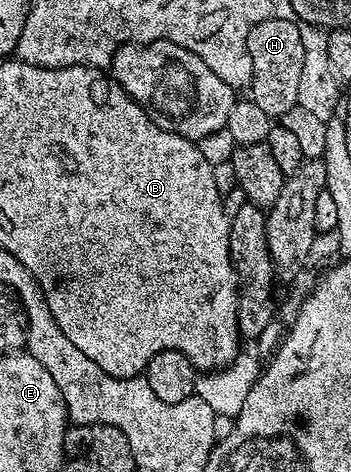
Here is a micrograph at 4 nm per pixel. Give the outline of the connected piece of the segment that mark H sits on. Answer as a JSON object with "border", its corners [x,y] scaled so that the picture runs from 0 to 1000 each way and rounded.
{"border":[[[758,40],[721,53],[704,72],[709,129],[721,129],[709,208],[778,248],[801,248],[858,218],[858,146],[869,138],[869,95],[858,95],[852,61],[855,51],[829,40]]]}

